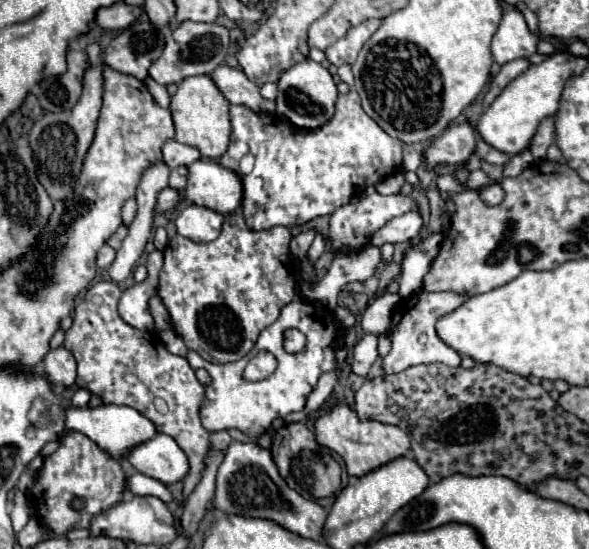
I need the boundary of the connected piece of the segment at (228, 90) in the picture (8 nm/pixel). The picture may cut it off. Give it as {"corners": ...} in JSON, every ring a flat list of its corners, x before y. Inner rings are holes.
{"corners":[[220,65,210,75,224,97,234,105,244,105,256,113,274,113,276,105,260,95,260,87,250,81,240,69]]}

